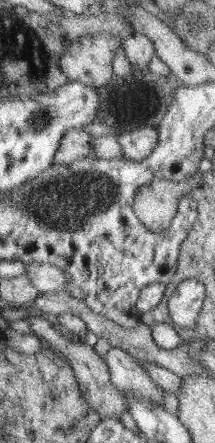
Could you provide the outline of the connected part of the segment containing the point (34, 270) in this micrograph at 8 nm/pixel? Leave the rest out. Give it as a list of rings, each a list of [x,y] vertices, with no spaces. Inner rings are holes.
[[[36,260],[26,264],[28,265],[26,266],[26,269],[28,269],[26,270],[26,276],[40,293],[66,290],[70,279],[60,267],[48,263],[40,263]]]

